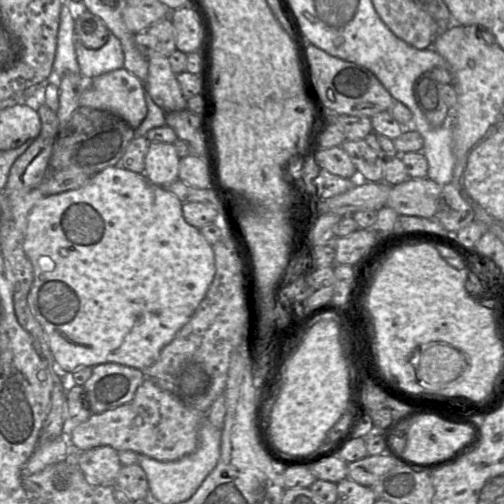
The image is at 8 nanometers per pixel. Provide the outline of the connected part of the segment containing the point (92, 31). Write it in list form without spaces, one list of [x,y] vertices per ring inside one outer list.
[[[85,7],[77,10],[77,17],[74,20],[74,32],[77,39],[90,49],[102,47],[110,35],[110,31],[103,20]]]

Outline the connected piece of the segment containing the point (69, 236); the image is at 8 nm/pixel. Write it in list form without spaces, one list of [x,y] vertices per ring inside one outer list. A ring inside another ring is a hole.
[[[108,167],[92,176],[83,187],[45,196],[32,208],[23,245],[34,272],[28,304],[46,334],[59,369],[73,373],[81,367],[93,368],[99,364],[116,363],[145,371],[157,361],[163,347],[170,343],[190,320],[214,279],[216,265],[212,246],[199,229],[185,221],[182,205],[174,194],[150,182],[144,174],[137,174],[124,167]]]

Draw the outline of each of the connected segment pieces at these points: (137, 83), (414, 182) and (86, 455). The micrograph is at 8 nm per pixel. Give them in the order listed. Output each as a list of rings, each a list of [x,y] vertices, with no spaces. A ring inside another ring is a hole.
[[[122,67],[86,80],[79,105],[114,112],[134,129],[144,121],[144,83]]]
[[[409,177],[391,187],[386,206],[393,208],[399,215],[430,218],[438,211],[442,187],[428,177]]]
[[[99,446],[82,451],[78,467],[91,484],[114,487],[122,464],[118,451],[110,446]]]

